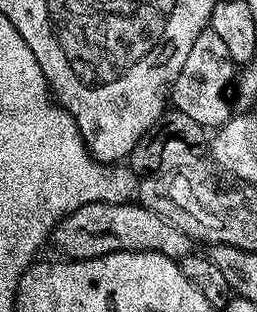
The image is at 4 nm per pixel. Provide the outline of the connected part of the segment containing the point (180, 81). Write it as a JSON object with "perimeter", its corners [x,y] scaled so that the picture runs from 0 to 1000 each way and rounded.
{"perimeter":[[[798,93],[770,106],[755,144],[739,144],[739,170],[724,170],[724,196],[708,208],[708,234],[669,266],[661,330],[673,346],[724,375],[770,388],[802,413],[852,413],[895,378],[887,330],[872,321],[872,301],[887,292],[887,263],[907,263],[911,205],[879,141],[848,122],[848,106]]]}

